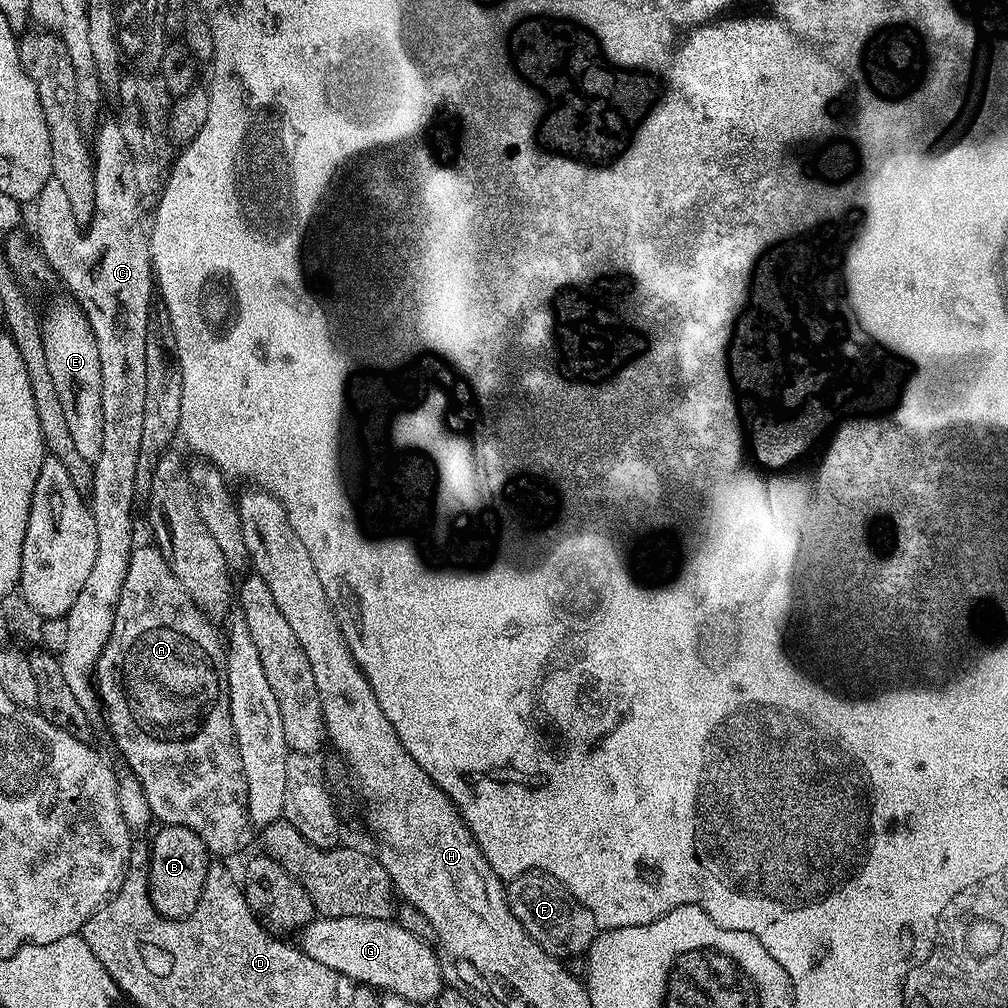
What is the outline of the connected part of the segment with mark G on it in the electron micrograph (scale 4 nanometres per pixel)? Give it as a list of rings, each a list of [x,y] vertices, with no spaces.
[[[321,915],[319,918],[313,918],[308,921],[302,928],[302,931],[299,933],[300,940],[298,939],[299,947],[309,956],[314,958],[314,962],[318,962],[322,966],[326,966],[331,972],[339,974],[341,977],[349,976],[352,980],[360,980],[356,982],[364,983],[368,986],[373,986],[375,989],[384,988],[380,990],[385,990],[387,993],[390,993],[394,996],[401,996],[407,1000],[412,1001],[413,1005],[420,1006],[420,1004],[431,1005],[435,1001],[436,996],[440,993],[446,985],[444,982],[444,975],[440,969],[440,959],[437,956],[437,953],[433,951],[431,947],[428,948],[411,932],[408,928],[403,928],[400,924],[395,924],[395,919],[389,918],[387,920],[379,920],[373,916],[325,916]]]

